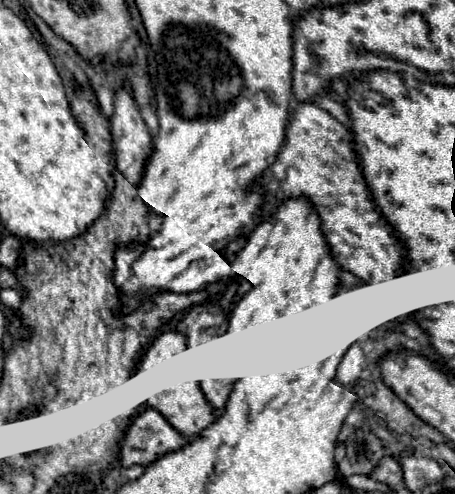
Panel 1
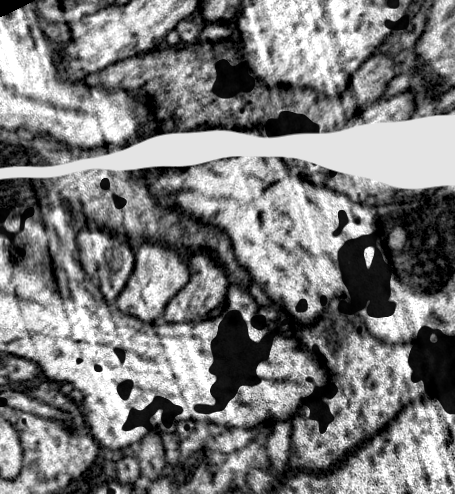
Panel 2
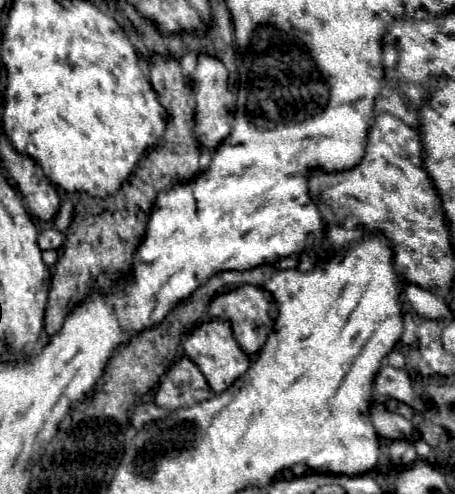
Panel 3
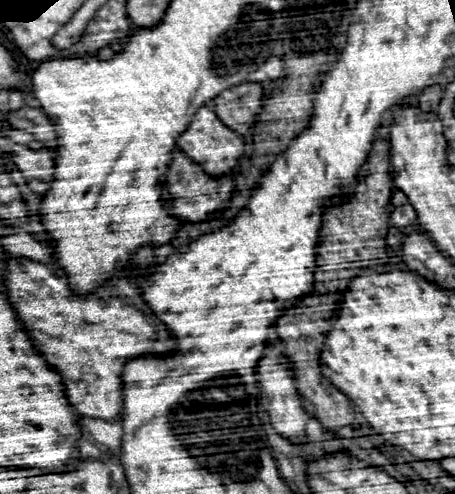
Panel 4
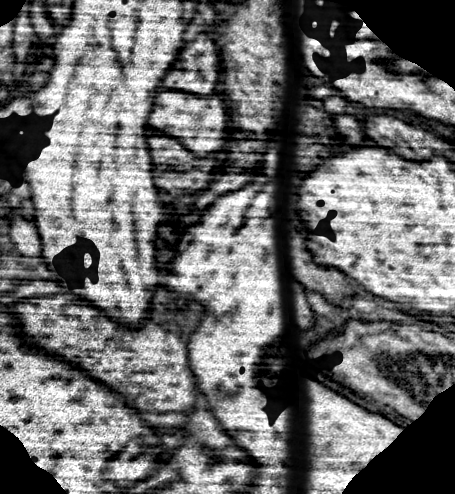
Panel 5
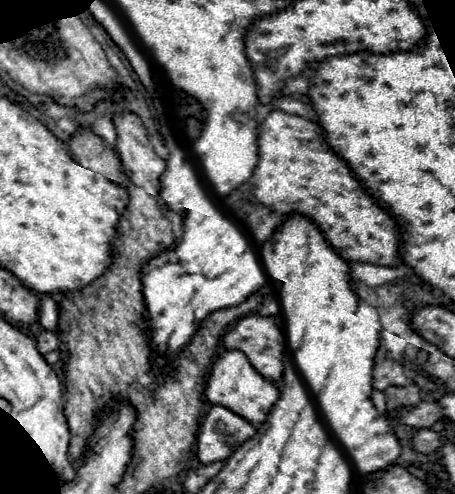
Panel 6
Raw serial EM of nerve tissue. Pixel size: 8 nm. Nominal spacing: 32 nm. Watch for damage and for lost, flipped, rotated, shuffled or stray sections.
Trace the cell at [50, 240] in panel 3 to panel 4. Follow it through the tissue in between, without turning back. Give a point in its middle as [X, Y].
[400, 217]

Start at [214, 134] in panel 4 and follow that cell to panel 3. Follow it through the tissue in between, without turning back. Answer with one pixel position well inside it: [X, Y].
[212, 346]

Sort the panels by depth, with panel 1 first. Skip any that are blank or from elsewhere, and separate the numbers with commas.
1, 5, 6, 2, 3, 4

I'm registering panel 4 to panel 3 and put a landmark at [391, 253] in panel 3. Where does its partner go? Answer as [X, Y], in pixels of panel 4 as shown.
[68, 286]

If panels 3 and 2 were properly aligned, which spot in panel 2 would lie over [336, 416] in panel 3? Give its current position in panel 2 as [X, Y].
[139, 402]

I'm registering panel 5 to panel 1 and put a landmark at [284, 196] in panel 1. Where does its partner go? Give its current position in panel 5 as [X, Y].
[157, 323]

